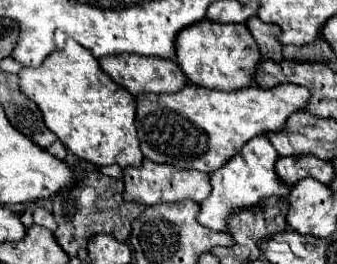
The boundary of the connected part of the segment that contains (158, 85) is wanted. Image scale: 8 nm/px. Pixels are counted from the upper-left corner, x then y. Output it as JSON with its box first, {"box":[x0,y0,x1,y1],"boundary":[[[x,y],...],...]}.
{"box":[100,55,188,95],"boundary":[[[118,55],[102,59],[100,67],[132,95],[176,93],[188,85],[180,65],[172,59]]]}

